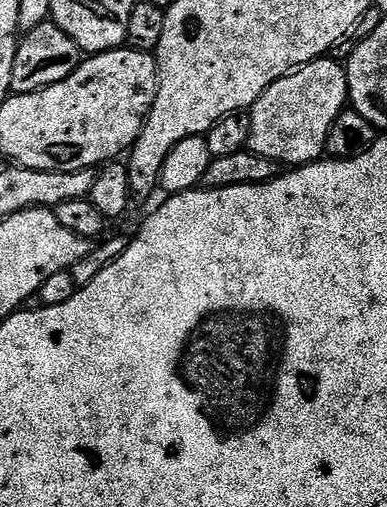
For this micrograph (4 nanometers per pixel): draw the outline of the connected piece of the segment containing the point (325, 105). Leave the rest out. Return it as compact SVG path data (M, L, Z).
M332 56L320 57L302 69L293 70L283 79L271 83L248 110L251 119L248 152L271 159L281 167L309 165L312 161L322 160L327 135L335 119L345 112L348 99L345 65L334 61Z

